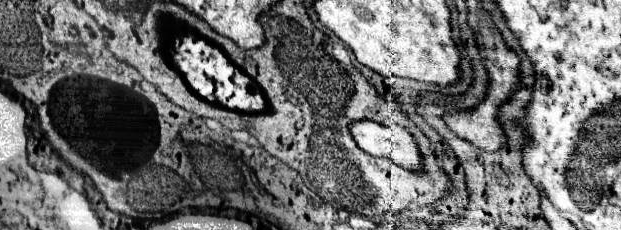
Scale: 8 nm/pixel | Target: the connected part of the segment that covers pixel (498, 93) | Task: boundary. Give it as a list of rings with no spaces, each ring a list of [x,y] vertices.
[[[489,80],[485,98],[471,110],[445,112],[443,122],[459,138],[493,152],[505,144],[505,134],[497,122],[497,108],[517,88],[519,80]]]

